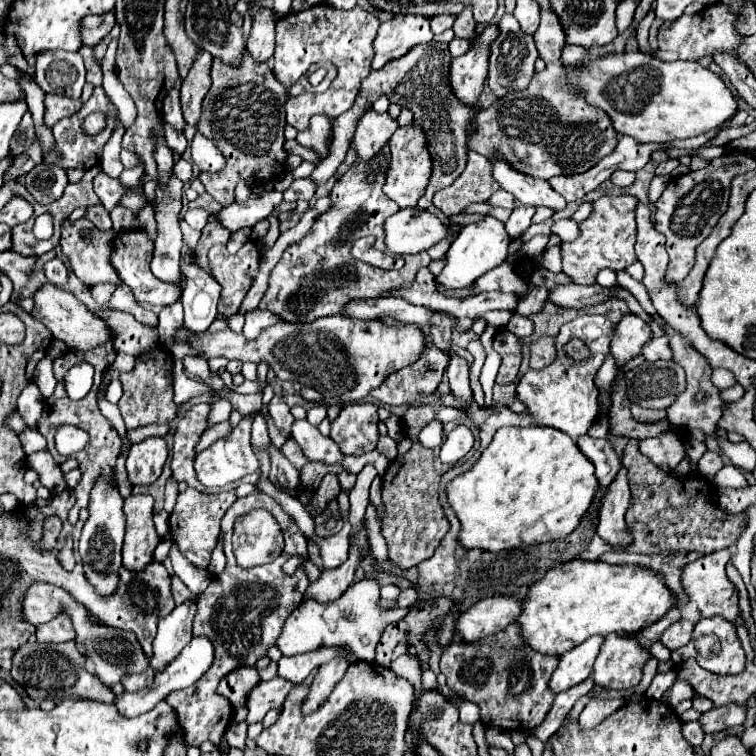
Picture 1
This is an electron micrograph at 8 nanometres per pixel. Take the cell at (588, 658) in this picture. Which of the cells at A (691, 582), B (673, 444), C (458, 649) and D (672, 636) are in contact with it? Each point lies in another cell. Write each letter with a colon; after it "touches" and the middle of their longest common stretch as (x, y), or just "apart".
A: apart
B: apart
C: touches (550, 678)
D: apart

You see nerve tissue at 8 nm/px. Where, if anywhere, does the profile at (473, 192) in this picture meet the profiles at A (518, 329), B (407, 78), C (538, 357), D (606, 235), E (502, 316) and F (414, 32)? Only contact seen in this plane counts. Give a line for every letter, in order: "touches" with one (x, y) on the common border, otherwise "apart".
A: apart
B: touches (455, 179)
C: apart
D: apart
E: apart
F: apart

